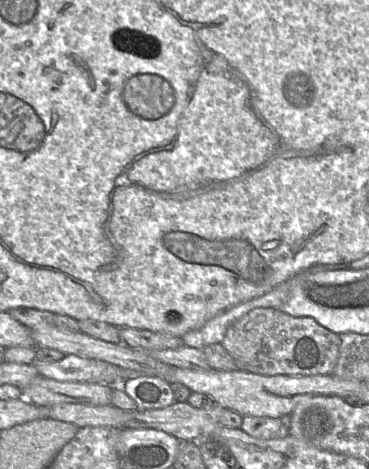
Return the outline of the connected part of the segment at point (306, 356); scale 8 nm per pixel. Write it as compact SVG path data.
M256 308L228 327L221 344L239 371L261 375L332 375L339 357L340 338L311 317L293 317L274 308Z

